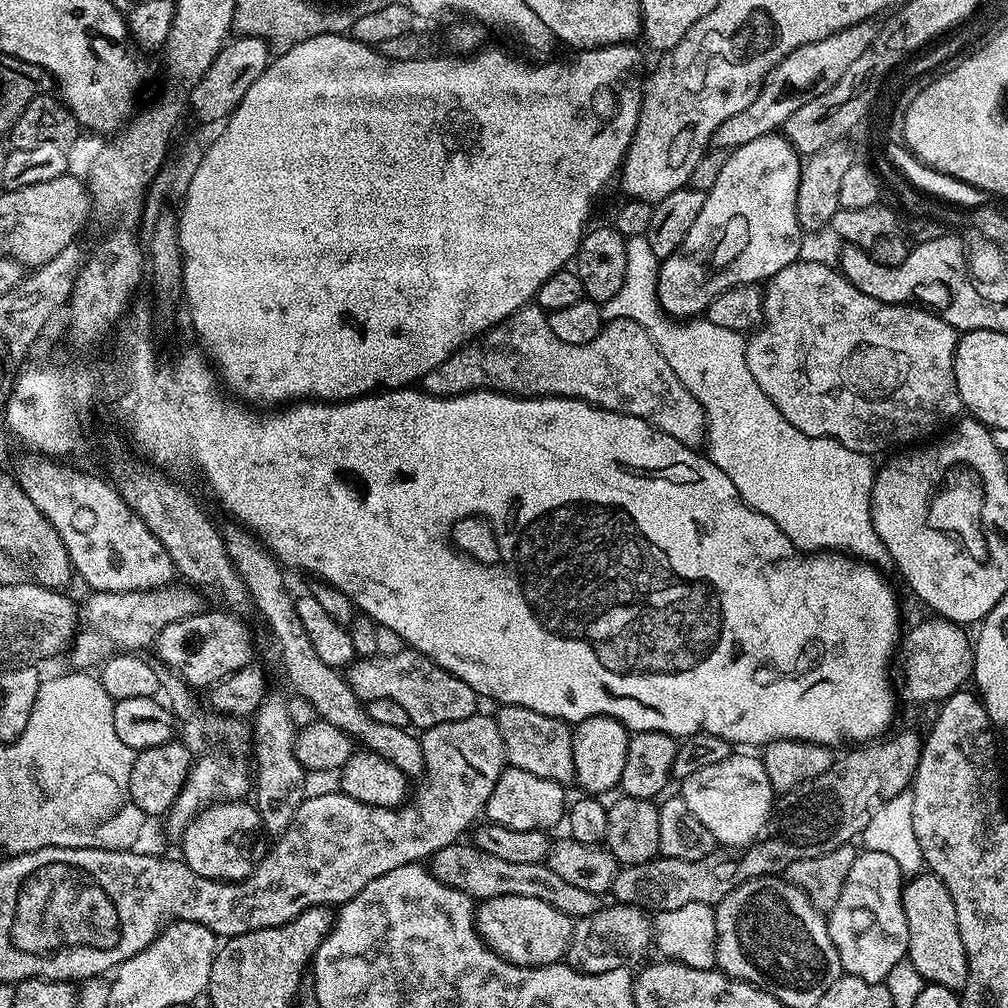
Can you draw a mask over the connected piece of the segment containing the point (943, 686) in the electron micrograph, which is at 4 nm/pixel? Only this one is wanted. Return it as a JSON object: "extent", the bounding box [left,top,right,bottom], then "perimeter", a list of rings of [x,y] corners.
{"extent":[902,618,974,704],"perimeter":[[[931,618],[916,624],[912,629],[905,631],[902,636],[902,652],[904,648],[904,696],[913,700],[916,704],[932,704],[943,702],[955,692],[961,691],[964,684],[969,683],[972,676],[972,665],[974,663],[974,644],[967,636],[961,625],[953,624],[952,621],[943,618]]]}

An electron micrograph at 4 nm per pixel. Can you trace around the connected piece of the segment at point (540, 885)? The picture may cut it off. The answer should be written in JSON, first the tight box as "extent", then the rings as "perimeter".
{"extent":[430,842,602,918],"perimeter":[[[457,842],[442,850],[433,852],[430,857],[430,871],[451,888],[465,892],[473,901],[483,902],[494,896],[518,894],[522,898],[542,898],[554,910],[562,910],[562,914],[573,918],[589,916],[602,906],[597,893],[581,890],[578,886],[566,882],[547,863],[531,864],[530,862],[506,862],[506,858],[498,858],[486,850],[476,847],[475,843]]]}

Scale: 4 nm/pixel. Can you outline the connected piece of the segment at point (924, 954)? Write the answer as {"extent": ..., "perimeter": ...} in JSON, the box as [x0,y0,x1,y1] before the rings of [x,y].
{"extent":[902,870,968,990],"perimeter":[[[927,870],[911,877],[902,888],[902,906],[908,923],[906,960],[927,983],[953,990],[964,989],[968,977],[966,950],[958,930],[954,898],[950,898],[950,890],[946,890],[942,878],[933,876]]]}

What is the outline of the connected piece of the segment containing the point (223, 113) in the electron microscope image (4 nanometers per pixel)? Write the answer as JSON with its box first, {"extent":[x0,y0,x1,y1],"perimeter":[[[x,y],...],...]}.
{"extent":[190,36,270,124],"perimeter":[[[238,36],[225,43],[211,62],[209,69],[194,86],[191,94],[190,112],[200,120],[212,124],[215,120],[227,121],[245,96],[253,82],[265,71],[270,63],[270,49],[264,40],[256,36]]]}

